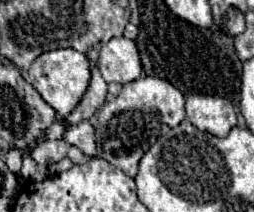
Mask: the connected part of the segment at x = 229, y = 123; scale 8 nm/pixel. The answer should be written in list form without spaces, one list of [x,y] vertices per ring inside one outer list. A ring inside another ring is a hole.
[[[190,95],[186,99],[186,121],[196,125],[200,131],[226,137],[236,125],[236,109],[224,97]]]

